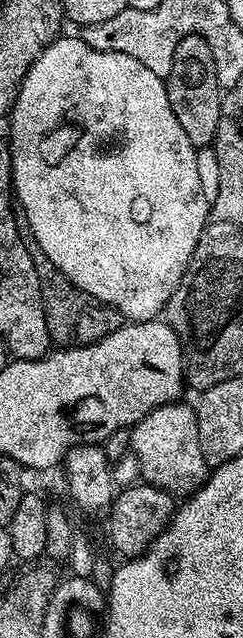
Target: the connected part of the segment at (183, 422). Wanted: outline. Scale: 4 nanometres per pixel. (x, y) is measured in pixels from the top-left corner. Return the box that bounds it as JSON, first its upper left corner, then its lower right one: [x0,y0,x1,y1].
[129,400,212,499]

